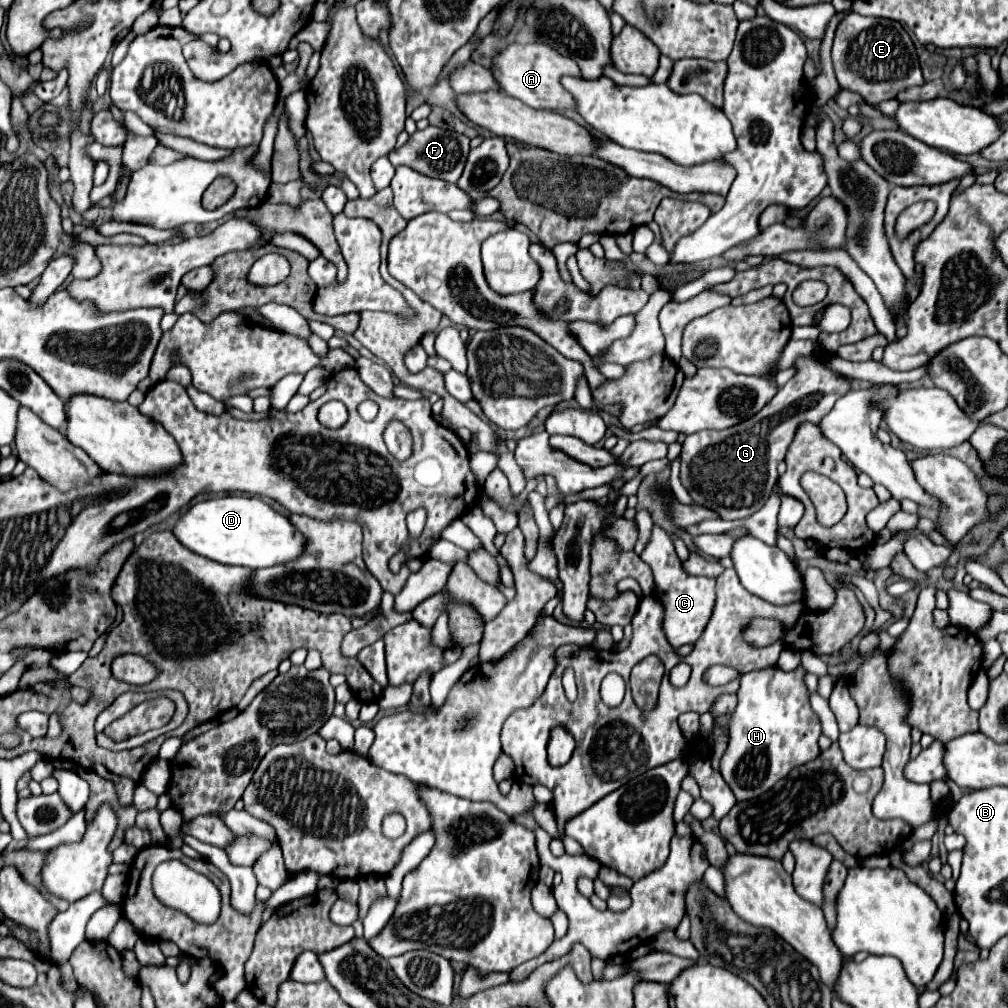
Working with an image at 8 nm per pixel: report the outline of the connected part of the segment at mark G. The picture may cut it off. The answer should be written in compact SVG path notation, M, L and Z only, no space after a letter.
M822 349L816 355L814 353L800 355L794 361L794 369L796 369L794 377L774 395L774 399L758 415L754 415L752 419L746 419L744 423L730 427L730 429L722 429L722 431L704 429L704 431L698 431L698 433L692 433L686 437L686 441L682 445L680 481L688 489L688 493L694 501L698 501L704 507L710 507L722 519L744 519L764 507L764 503L772 495L772 487L778 481L776 467L780 461L784 461L798 427L804 421L820 423L822 417L828 415L828 411L832 411L834 403L842 395L846 395L852 387L852 381L848 377L842 377L834 369L830 371L830 359L832 359L832 353L826 353Z

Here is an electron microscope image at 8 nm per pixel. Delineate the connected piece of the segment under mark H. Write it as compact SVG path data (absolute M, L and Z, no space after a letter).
M766 667L740 675L740 689L736 693L738 705L732 711L730 723L730 741L720 765L720 773L738 801L764 795L794 767L820 755L818 739L822 735L822 723L810 707L804 675L804 667L788 673L780 667Z

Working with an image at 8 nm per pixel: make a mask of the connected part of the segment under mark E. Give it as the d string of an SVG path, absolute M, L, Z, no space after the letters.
M858 13L846 15L834 33L832 63L840 87L860 93L874 105L884 99L894 99L902 89L924 85L916 47L906 29L892 19L866 17Z

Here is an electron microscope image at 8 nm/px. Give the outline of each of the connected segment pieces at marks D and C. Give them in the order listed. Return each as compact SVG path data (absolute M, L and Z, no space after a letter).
M226 495L196 503L172 529L178 541L190 551L224 565L244 565L250 569L266 569L286 565L300 559L306 549L302 535L286 515L280 515L258 497Z
M660 525L652 527L650 541L640 557L652 567L652 573L656 579L654 595L664 605L664 623L662 625L664 625L668 641L672 643L672 647L680 647L684 643L696 643L700 639L700 635L704 633L704 629L712 617L714 605L716 605L716 579L688 575L680 567L680 559L674 551L674 545Z

